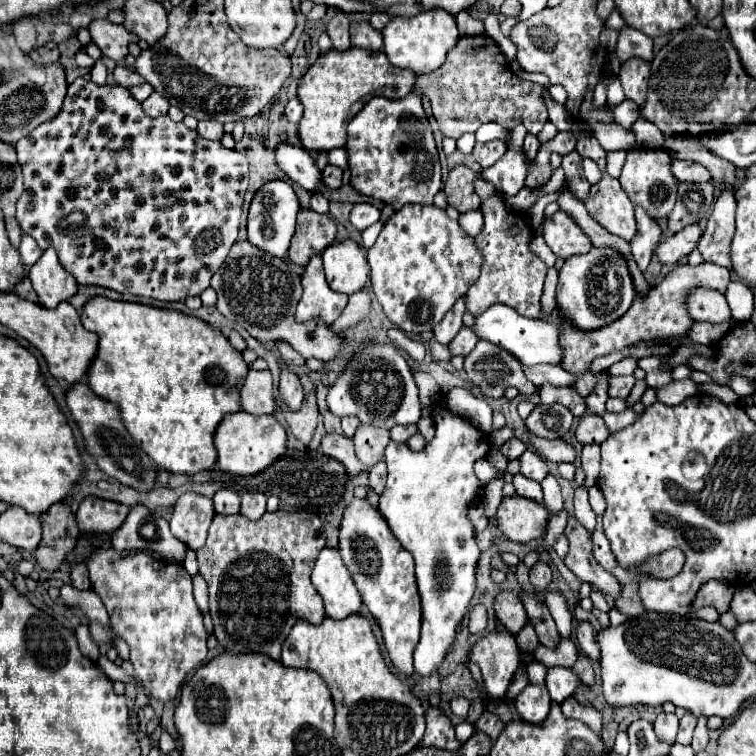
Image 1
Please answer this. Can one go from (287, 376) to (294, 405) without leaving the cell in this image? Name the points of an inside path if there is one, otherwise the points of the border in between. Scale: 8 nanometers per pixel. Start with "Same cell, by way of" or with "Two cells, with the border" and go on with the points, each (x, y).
Same cell, by way of (287, 391)

